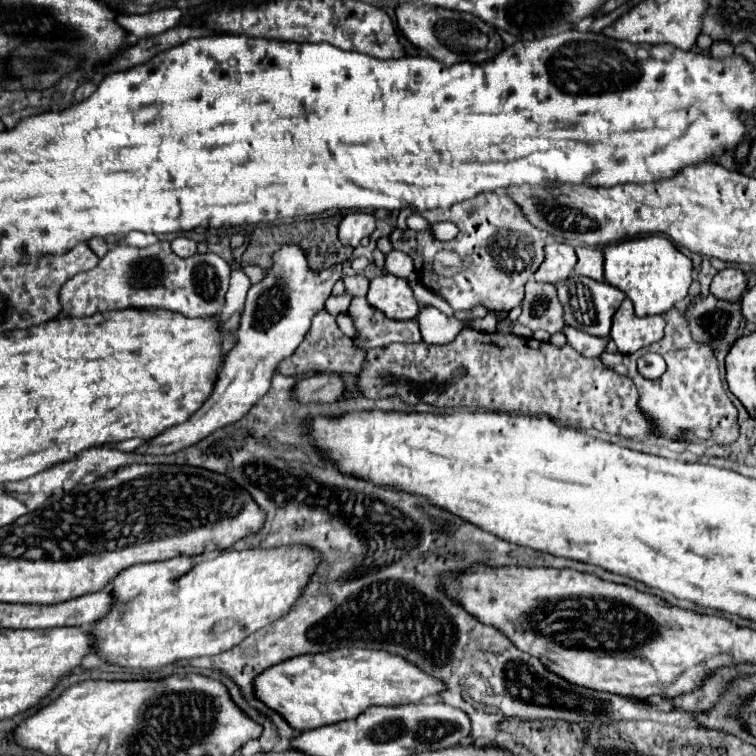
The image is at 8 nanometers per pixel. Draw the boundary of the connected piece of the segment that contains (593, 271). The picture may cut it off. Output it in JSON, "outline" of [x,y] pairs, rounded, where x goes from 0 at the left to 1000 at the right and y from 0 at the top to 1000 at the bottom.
{"outline":[[[765,325],[762,328],[762,354],[759,360],[767,365],[778,365],[783,370],[796,373],[799,370],[799,339],[794,328],[778,328],[778,325]]]}

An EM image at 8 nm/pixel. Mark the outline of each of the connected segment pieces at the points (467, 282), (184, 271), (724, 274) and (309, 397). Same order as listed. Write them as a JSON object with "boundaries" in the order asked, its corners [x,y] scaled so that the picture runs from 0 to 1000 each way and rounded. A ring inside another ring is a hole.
{"boundaries":[[[[646,254],[643,259],[630,259],[630,265],[614,265],[614,270],[603,270],[603,275],[595,275],[593,280],[545,280],[545,278],[532,278],[529,286],[526,286],[526,296],[524,296],[521,307],[516,310],[516,320],[519,320],[519,328],[521,328],[521,331],[529,331],[529,333],[540,336],[540,339],[548,344],[548,354],[550,354],[550,362],[556,365],[558,376],[561,376],[563,381],[569,381],[571,386],[582,389],[582,392],[585,392],[585,394],[601,407],[601,413],[606,413],[606,410],[624,410],[627,405],[640,405],[640,407],[646,407],[646,410],[677,410],[677,407],[683,407],[683,405],[690,402],[690,397],[693,397],[693,376],[706,365],[706,360],[709,360],[709,357],[714,354],[714,349],[720,347],[720,323],[722,323],[722,312],[725,312],[725,310],[722,310],[720,304],[709,302],[709,299],[706,299],[693,283],[690,283],[688,272],[685,272],[672,257],[667,257],[667,254]],[[542,283],[556,283],[558,288],[566,291],[569,299],[571,299],[571,296],[579,296],[579,294],[598,294],[598,296],[606,299],[606,310],[603,310],[603,315],[601,315],[598,320],[593,320],[593,323],[577,323],[577,315],[574,315],[574,310],[571,310],[571,302],[563,302],[563,304],[548,307],[548,304],[542,304],[542,302],[537,299],[537,288],[540,288]],[[585,331],[595,331],[595,333],[606,336],[606,339],[603,339],[606,347],[603,347],[598,354],[577,357],[577,354],[571,354],[571,352],[577,352],[577,347],[582,347],[582,344],[574,344],[574,341],[577,341],[577,336],[582,336]]],[[[212,317],[204,325],[196,328],[177,328],[177,325],[153,325],[143,331],[143,336],[130,347],[127,354],[116,360],[106,360],[95,370],[85,376],[85,384],[79,384],[79,402],[87,415],[93,418],[122,418],[127,413],[140,410],[156,410],[156,407],[217,407],[228,413],[238,413],[251,421],[270,421],[270,418],[286,418],[294,413],[296,392],[302,384],[304,370],[304,352],[296,341],[288,336],[272,333],[272,336],[257,336],[251,341],[235,341],[222,317]]],[[[974,354],[952,357],[939,376],[939,386],[950,397],[960,399],[979,399],[984,384],[987,384],[987,362]]],[[[415,495],[407,500],[399,500],[392,505],[392,513],[386,513],[386,521],[392,521],[394,532],[410,534],[434,534],[439,529],[447,529],[455,521],[455,508],[442,495]]]]}

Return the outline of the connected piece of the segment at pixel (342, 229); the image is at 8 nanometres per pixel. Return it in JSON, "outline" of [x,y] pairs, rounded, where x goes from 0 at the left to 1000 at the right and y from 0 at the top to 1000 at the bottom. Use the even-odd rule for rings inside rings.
{"outline":[[[484,280],[458,283],[447,299],[447,315],[458,325],[474,325],[481,312],[489,312],[497,302],[497,288]]]}

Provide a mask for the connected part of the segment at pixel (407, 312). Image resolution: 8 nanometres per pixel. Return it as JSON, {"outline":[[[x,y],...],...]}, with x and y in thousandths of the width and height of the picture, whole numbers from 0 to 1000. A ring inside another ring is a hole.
{"outline":[[[505,362],[489,373],[487,399],[519,423],[545,423],[556,413],[556,402],[534,368]]]}

